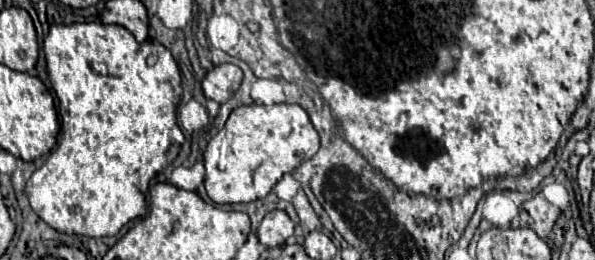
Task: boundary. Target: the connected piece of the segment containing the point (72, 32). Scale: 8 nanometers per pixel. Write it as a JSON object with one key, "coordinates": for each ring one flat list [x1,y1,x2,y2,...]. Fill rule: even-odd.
{"coordinates":[[97,22,71,24,71,26,51,26,51,32,49,32,49,36,46,36,45,42,43,42,43,52,45,52,47,74,49,74,51,86,53,86,57,98,59,98,58,112,61,116,61,142,49,154,47,162,33,172,33,176,27,182,25,194,27,194,29,204,35,210,35,214,45,224,55,228,57,232,79,234,79,236,89,236,89,238,115,236,133,218,145,216,145,212,147,212,145,192,149,188,151,178,155,178,159,172,163,172,177,158,177,154,181,150,183,132,177,126,177,104,179,104,179,98,181,98,181,72,179,72,179,66,177,66,177,62,173,60,171,52,165,46,155,44,155,42,138,43,133,38,133,34,129,30,125,30,123,26,113,26,113,24,105,26,105,24,97,24],[151,54,153,54,153,64,147,64]]}

